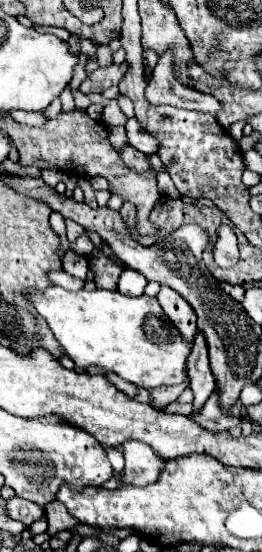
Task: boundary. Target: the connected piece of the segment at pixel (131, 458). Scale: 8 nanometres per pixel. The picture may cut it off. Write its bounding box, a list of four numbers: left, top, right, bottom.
[122,440,166,486]

